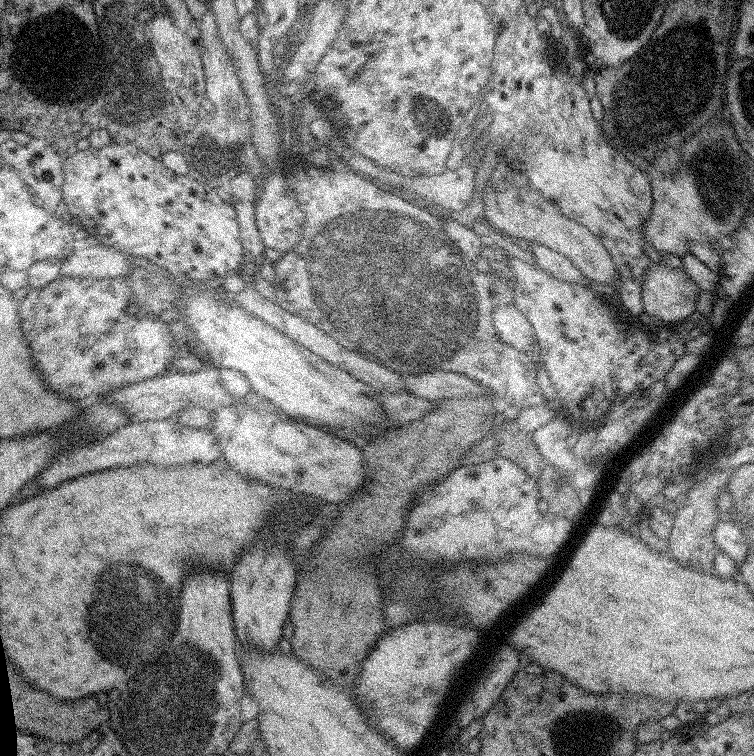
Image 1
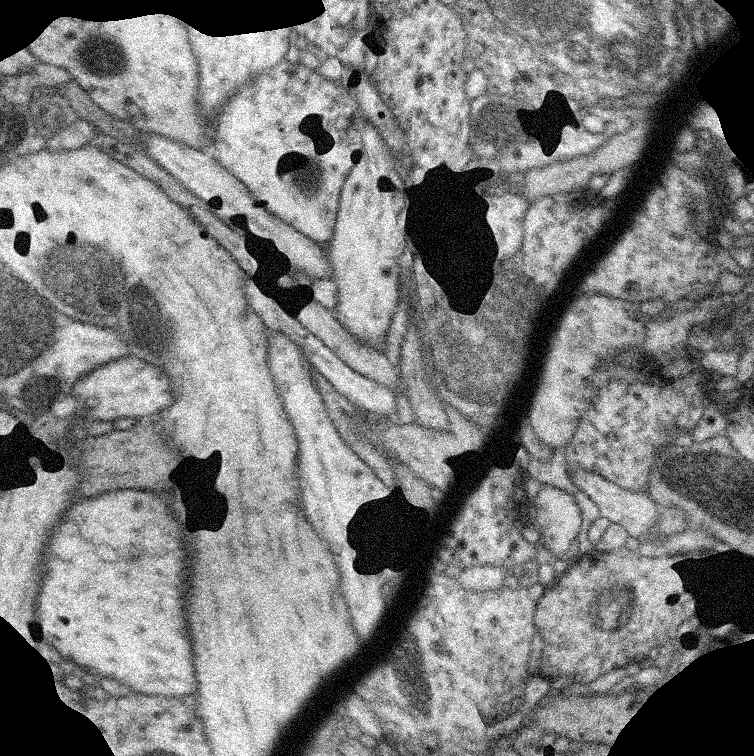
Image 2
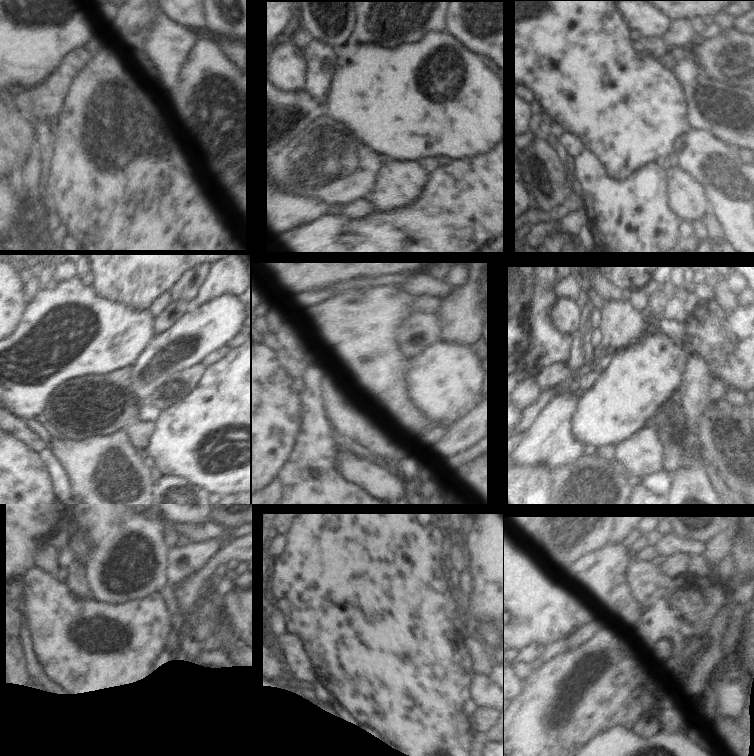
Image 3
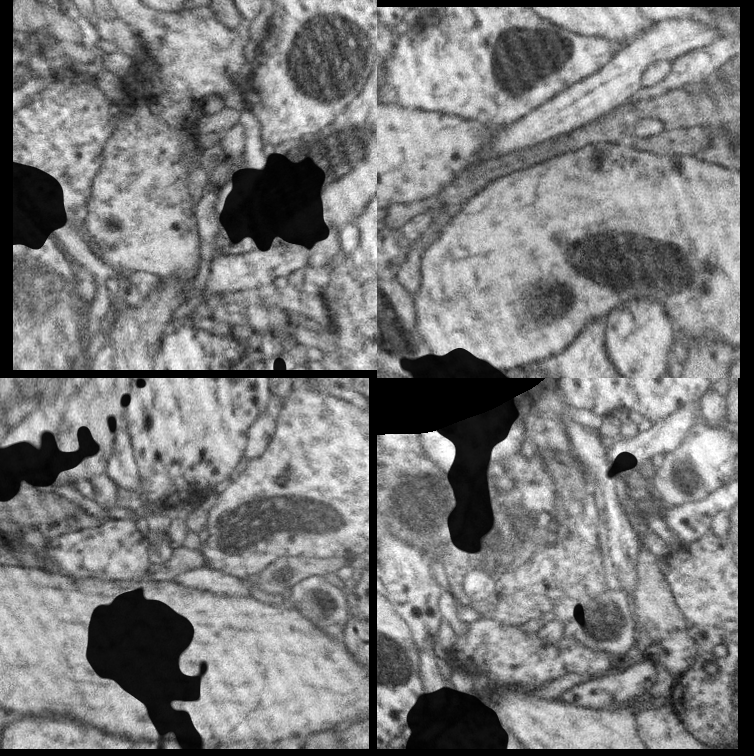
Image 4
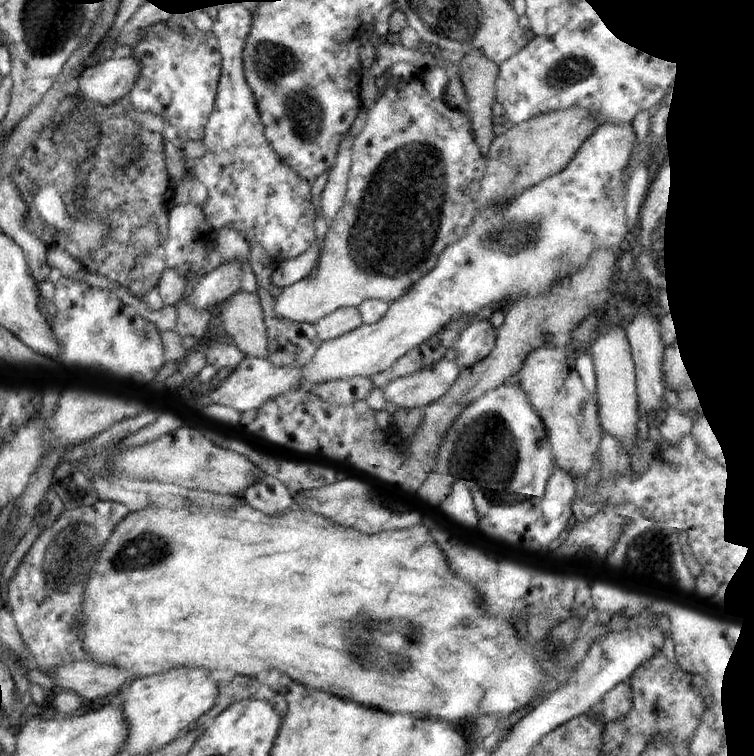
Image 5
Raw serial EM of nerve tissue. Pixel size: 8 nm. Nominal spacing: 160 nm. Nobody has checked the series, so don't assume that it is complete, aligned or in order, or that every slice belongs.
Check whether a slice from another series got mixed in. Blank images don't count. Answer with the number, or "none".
3

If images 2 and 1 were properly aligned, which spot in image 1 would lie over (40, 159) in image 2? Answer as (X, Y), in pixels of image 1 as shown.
(15, 591)

